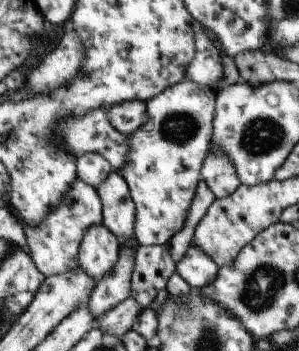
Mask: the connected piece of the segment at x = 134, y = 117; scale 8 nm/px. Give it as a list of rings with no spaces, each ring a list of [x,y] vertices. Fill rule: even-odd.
[[[123,101],[105,109],[111,126],[128,136],[146,121],[145,103],[141,101]]]

